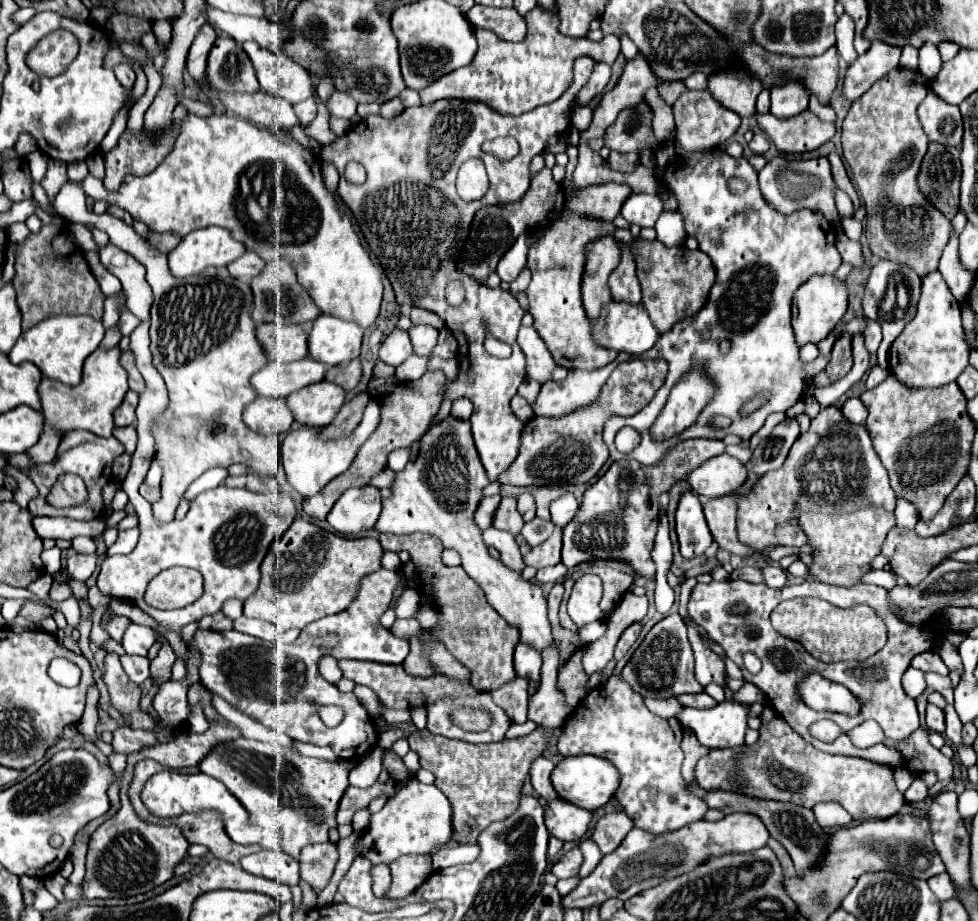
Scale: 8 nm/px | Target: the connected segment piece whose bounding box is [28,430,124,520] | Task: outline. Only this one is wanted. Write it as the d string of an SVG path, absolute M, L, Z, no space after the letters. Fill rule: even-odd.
M68 432L64 434L62 442L60 442L60 448L58 448L58 456L56 456L56 462L50 462L50 464L34 464L32 470L28 472L28 476L32 478L32 482L38 486L40 494L44 496L38 496L34 498L28 508L34 516L66 516L66 518L74 518L74 520L94 520L94 518L102 518L104 516L104 500L102 500L102 488L110 482L112 478L112 464L114 460L124 452L124 446L114 438L100 438L92 432ZM60 474L78 474L84 484L88 486L88 502L82 504L82 506L72 506L72 508L54 508L46 502L46 494L50 492L54 480L60 476Z

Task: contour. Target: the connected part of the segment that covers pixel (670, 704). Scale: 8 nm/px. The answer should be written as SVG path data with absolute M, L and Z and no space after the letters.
M670 698L670 700L646 700L646 706L654 714L658 714L662 718L674 718L682 710L682 706L680 706L680 702L676 698Z

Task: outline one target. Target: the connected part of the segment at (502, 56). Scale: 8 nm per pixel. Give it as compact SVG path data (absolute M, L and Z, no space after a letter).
M538 10L528 14L528 32L522 42L508 42L498 38L492 30L474 28L480 48L474 60L442 76L432 86L420 90L422 104L432 104L442 98L462 98L472 102L486 102L492 110L508 116L520 116L536 106L554 102L572 82L572 64L578 56L590 56L598 62L612 64L620 54L620 42L614 34L604 36L600 42L588 38L568 38L556 30L558 16Z

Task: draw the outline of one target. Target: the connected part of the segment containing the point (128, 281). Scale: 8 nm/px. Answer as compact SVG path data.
M112 244L100 250L100 262L122 282L126 306L130 308L130 312L136 314L140 320L148 320L152 306L152 290L144 278L144 266L134 256L120 248L114 248Z

